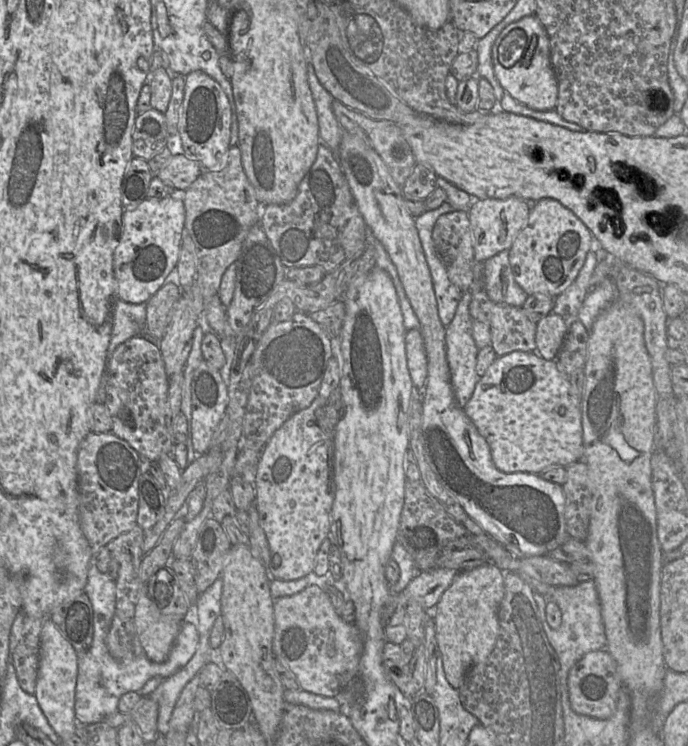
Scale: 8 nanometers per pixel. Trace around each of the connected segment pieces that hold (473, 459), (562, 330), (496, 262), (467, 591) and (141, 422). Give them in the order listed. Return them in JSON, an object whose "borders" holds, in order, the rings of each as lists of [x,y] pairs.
{"borders":[[[[343,131],[337,157],[370,234],[381,242],[395,265],[411,307],[420,322],[428,362],[423,399],[422,445],[436,479],[484,533],[503,545],[515,557],[548,555],[570,538],[564,519],[565,496],[562,486],[548,482],[537,474],[507,474],[496,468],[486,440],[478,433],[455,398],[446,356],[446,327],[439,317],[431,272],[415,225],[415,217],[406,206],[401,187],[393,179],[378,153],[357,136]]],[[[550,313],[536,324],[535,353],[544,360],[555,360],[568,332],[567,323],[560,315]]],[[[509,249],[489,258],[483,264],[485,289],[490,300],[521,307],[528,295],[514,279],[509,262]]],[[[492,563],[458,573],[435,609],[435,639],[447,681],[459,690],[470,668],[484,662],[495,647],[499,631],[498,608],[504,596],[503,572]]],[[[143,334],[121,343],[110,358],[104,404],[112,418],[111,432],[151,462],[172,454],[174,445],[166,427],[168,380],[160,348]]]]}

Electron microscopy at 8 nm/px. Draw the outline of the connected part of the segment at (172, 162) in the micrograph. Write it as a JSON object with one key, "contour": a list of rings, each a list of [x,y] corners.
{"contour":[[[185,154],[172,155],[154,176],[169,183],[175,189],[187,190],[204,170],[200,164]]]}

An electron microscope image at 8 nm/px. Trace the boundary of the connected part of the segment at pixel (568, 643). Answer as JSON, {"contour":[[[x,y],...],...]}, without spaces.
{"contour":[[[588,580],[584,582],[579,582],[574,586],[554,586],[552,589],[552,595],[543,596],[549,602],[554,602],[560,609],[562,620],[561,625],[557,629],[552,629],[544,618],[541,618],[541,624],[543,630],[545,631],[547,638],[555,650],[559,664],[560,670],[558,673],[558,685],[560,691],[560,681],[567,680],[570,669],[587,653],[597,650],[602,650],[606,648],[607,639],[605,635],[604,624],[601,616],[601,605],[598,597],[598,593],[593,580]]]}

